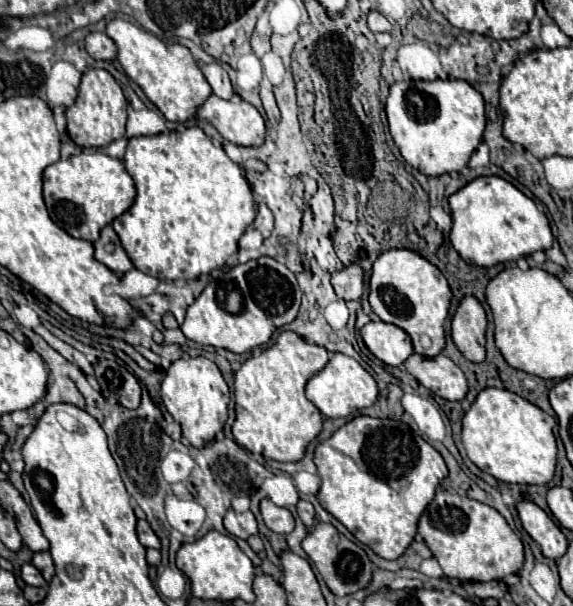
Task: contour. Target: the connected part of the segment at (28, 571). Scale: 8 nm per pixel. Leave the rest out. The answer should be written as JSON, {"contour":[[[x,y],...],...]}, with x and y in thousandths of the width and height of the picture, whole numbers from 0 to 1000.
{"contour":[[[56,929],[38,932],[38,955],[42,955],[45,965],[59,965],[59,969],[77,969],[80,965],[73,946]]]}

